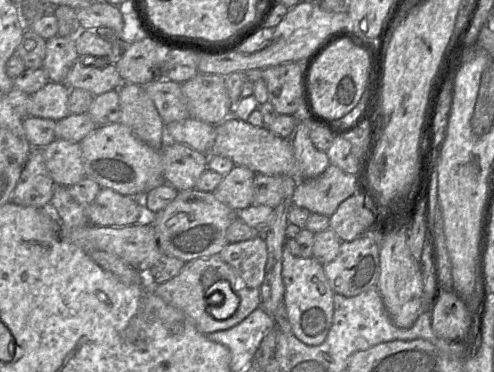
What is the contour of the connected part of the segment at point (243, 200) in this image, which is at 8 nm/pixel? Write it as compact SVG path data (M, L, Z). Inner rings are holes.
M235 165L223 176L213 194L233 210L246 208L253 204L254 177L255 172L249 168Z

